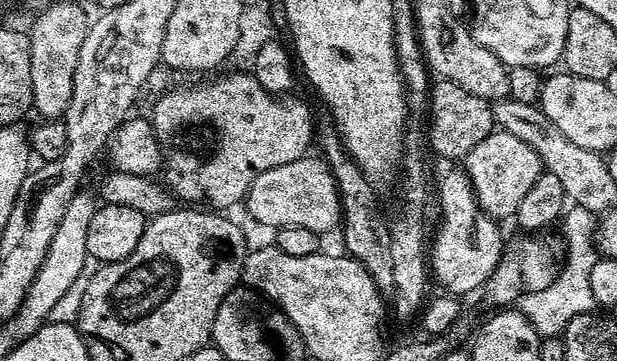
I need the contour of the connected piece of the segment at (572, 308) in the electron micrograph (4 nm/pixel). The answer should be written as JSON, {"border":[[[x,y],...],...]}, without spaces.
{"border":[[[570,205],[559,222],[559,227],[561,226],[562,232],[565,233],[565,242],[569,245],[569,251],[565,254],[565,266],[563,262],[557,279],[547,288],[543,288],[543,292],[531,292],[520,299],[520,312],[537,329],[542,338],[564,335],[567,324],[571,324],[571,320],[594,309],[591,272],[599,259],[599,251],[595,245],[595,231],[598,225],[598,215],[582,206]]]}

